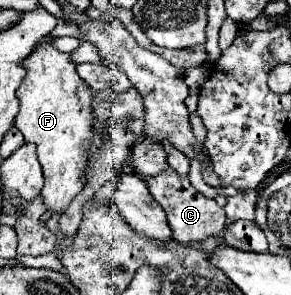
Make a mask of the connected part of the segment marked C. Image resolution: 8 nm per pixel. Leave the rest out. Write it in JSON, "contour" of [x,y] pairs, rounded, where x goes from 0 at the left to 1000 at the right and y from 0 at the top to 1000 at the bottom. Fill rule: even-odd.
{"contour":[[[574,573],[533,600],[519,600],[505,614],[512,654],[526,661],[526,675],[560,702],[560,715],[574,722],[574,749],[581,769],[595,783],[595,810],[608,824],[663,824],[663,817],[704,817],[718,803],[746,803],[753,790],[773,783],[780,769],[780,729],[766,715],[766,702],[753,702],[732,675],[698,668],[656,620],[649,607],[615,600],[595,573]]]}

